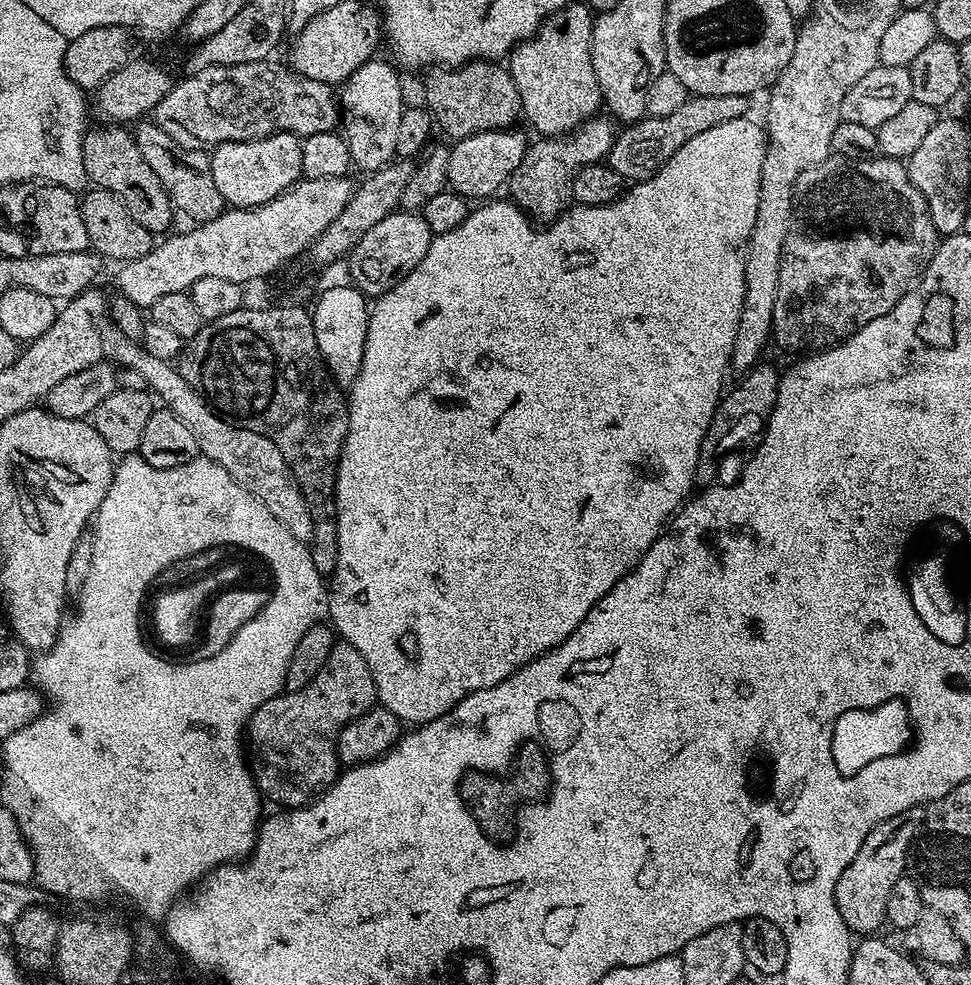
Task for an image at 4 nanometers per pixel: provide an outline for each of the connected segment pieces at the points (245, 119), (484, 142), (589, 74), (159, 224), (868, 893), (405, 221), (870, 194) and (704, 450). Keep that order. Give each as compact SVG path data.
M266 59L259 60L258 62L242 62L234 66L206 66L202 70L185 75L185 80L177 79L173 83L172 89L166 94L166 98L162 98L162 102L158 102L158 106L154 110L154 123L162 130L166 130L166 134L170 134L170 138L174 138L174 142L178 142L180 148L198 148L201 150L211 150L217 148L219 144L225 144L226 142L246 142L247 140L266 138L267 136L273 136L275 132L289 132L290 134L303 138L310 134L335 132L341 127L341 105L338 103L338 96L334 91L333 85L314 82L310 78L299 76L298 73L292 71L287 63L272 63L273 61L271 59Z
M515 127L499 128L493 132L479 132L455 141L448 154L448 188L465 198L495 197L499 193L496 191L499 188L501 191L511 180L514 170L518 170L530 147L530 140L516 131Z
M569 2L553 16L548 16L540 29L528 40L516 45L506 60L508 73L514 78L514 86L518 86L518 98L523 119L529 120L540 131L544 138L567 136L575 132L582 124L588 123L601 111L600 87L594 74L592 61L592 21L594 13L587 3Z
M100 126L104 128L89 127L84 133L82 142L82 162L86 166L89 181L95 187L105 188L114 194L130 210L132 217L141 226L153 234L167 233L174 217L172 199L166 194L166 186L158 182L158 174L150 170L146 158L142 158L142 150L138 150L135 135L124 126Z
M923 807L902 810L902 814L894 814L894 818L886 818L886 822L874 826L874 830L866 834L862 846L858 846L858 854L854 854L850 866L842 870L842 878L838 878L836 887L836 905L838 914L842 914L842 922L846 922L849 932L879 933L876 931L879 930L880 924L885 923L884 915L890 890L894 882L898 882L898 878L905 875L906 865L909 863L914 841L920 835L920 824L923 820Z
M397 210L377 222L353 246L346 257L348 264L347 279L355 288L363 292L365 297L379 298L389 292L422 258L426 258L426 250L430 246L434 233L426 226L423 215L416 210Z
M830 154L818 166L810 166L798 178L794 186L794 201L792 205L792 221L790 230L786 234L784 249L780 252L780 273L778 274L778 298L774 302L774 318L772 319L771 339L776 340L780 348L785 348L788 352L800 352L796 354L811 354L826 348L831 348L833 344L839 344L848 336L852 336L874 318L882 318L900 299L908 293L909 288L915 285L916 281L924 274L924 268L930 262L930 258L936 252L938 243L938 233L931 221L928 213L926 198L919 192L917 186L908 177L908 169L899 160L891 160L888 156L879 154L870 160L851 160L841 156Z
M757 363L756 367L743 373L739 377L740 385L732 393L729 391L717 404L714 418L710 418L710 426L702 438L700 457L696 463L695 483L697 485L711 485L715 481L712 479L715 478L716 471L720 468L720 459L730 455L735 448L740 448L743 444L751 445L763 433L774 410L774 402L778 398L781 377L779 371L775 372L770 365L764 363Z

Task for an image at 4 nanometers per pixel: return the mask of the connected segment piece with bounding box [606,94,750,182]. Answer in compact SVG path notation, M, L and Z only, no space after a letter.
M742 94L689 95L688 100L682 102L682 107L666 114L666 118L645 115L644 119L629 123L625 127L628 129L625 132L623 129L612 143L606 163L618 170L618 174L622 174L625 181L649 180L670 157L678 154L682 146L686 146L686 142L690 142L690 138L704 133L705 130L711 130L714 126L722 126L722 122L745 119L749 115L748 103L749 97Z

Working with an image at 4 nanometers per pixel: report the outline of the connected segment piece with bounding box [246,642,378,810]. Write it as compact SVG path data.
M336 642L330 650L330 658L326 658L326 666L314 674L314 682L310 682L310 686L302 686L302 690L284 692L262 702L246 725L246 748L250 753L252 779L260 789L261 797L265 801L285 804L283 807L291 810L309 803L329 788L342 771L340 759L336 757L336 735L345 724L371 710L377 700L374 678L370 674L370 666L366 666L366 658L362 658L352 644Z

